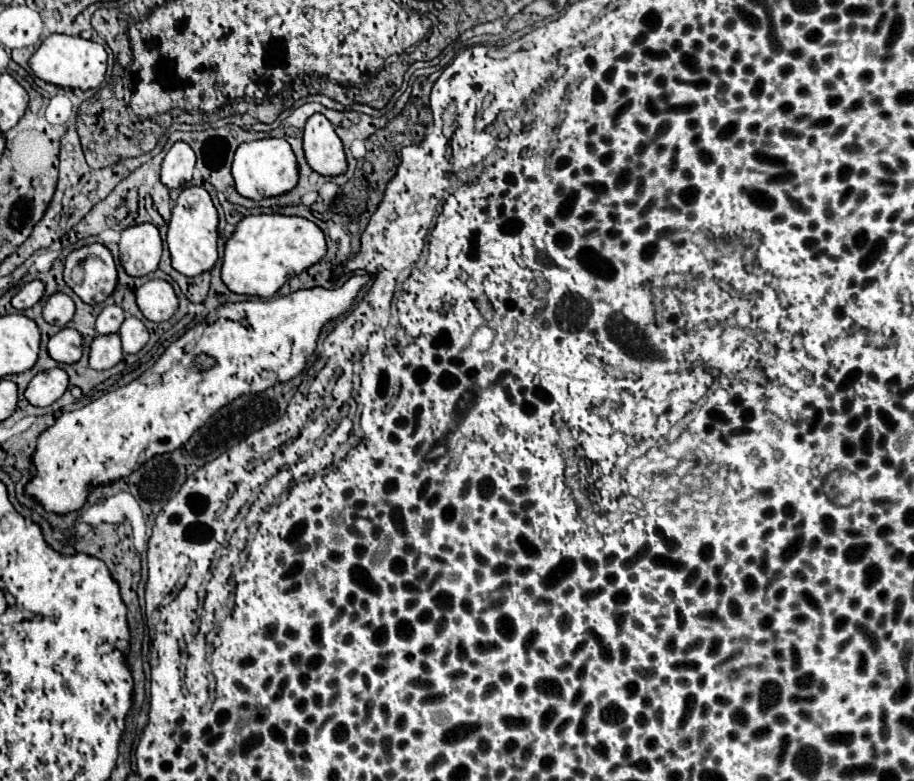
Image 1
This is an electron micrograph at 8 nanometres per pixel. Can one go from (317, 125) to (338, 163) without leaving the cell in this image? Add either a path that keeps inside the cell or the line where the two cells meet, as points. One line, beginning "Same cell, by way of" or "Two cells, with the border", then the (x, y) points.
Same cell, by way of (324, 146)

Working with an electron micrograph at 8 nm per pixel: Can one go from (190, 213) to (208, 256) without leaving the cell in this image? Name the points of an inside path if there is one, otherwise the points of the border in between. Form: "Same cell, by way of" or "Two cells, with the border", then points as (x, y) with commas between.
Same cell, by way of (193, 234)

